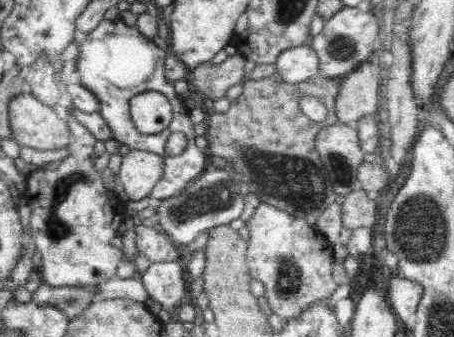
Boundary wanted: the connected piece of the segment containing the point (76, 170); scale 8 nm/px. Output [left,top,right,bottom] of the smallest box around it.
[22,115,128,287]

